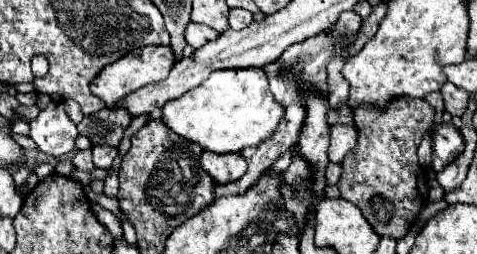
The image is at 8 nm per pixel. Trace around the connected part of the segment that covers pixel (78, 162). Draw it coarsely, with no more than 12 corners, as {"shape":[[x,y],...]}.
{"shape":[[92,149],[72,157],[76,169],[92,171]]}

